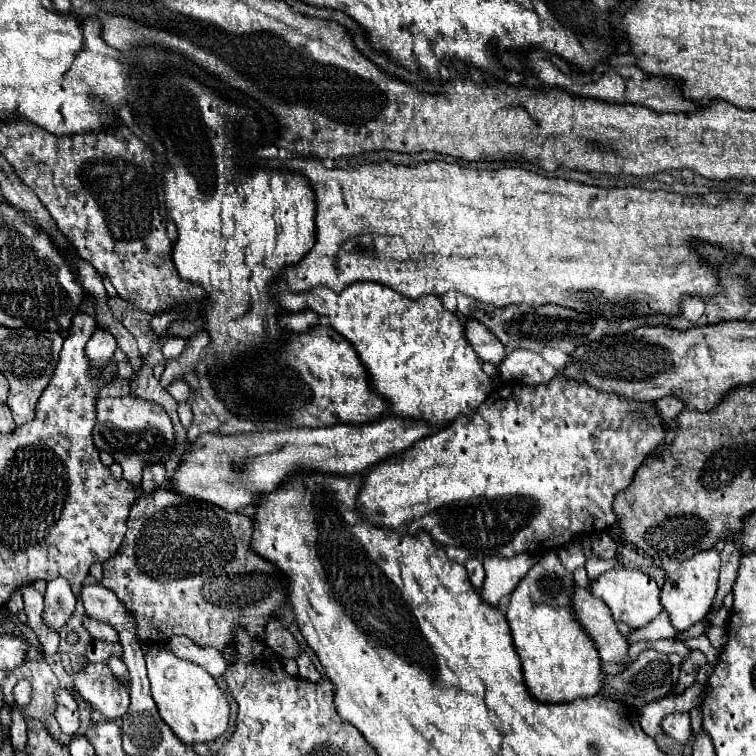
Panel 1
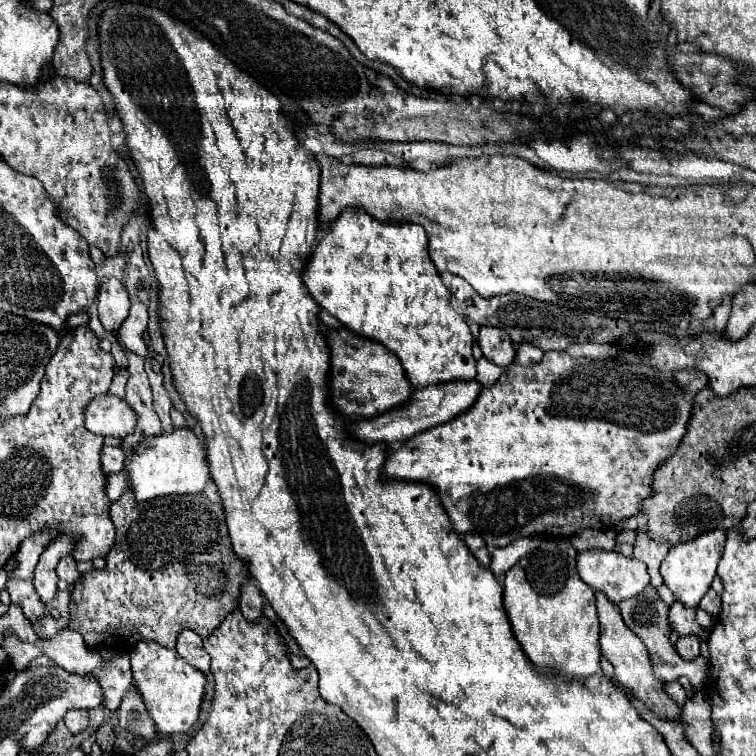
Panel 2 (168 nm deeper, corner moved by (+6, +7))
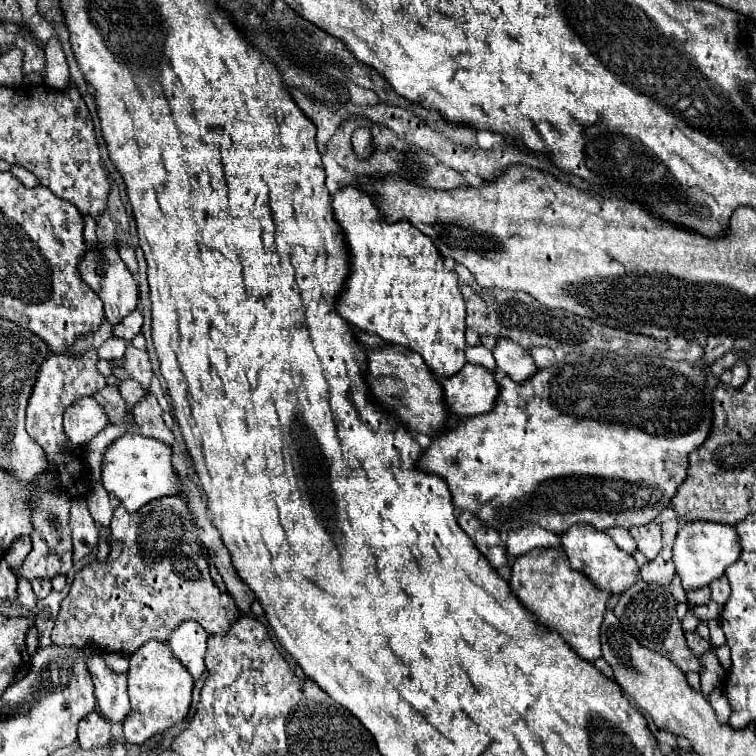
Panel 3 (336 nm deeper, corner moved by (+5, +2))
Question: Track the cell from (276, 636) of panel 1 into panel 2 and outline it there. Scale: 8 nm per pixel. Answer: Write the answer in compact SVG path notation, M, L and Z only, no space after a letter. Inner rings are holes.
M250 581L248 585L242 585L240 611L248 621L256 621L258 617L262 617L262 593L254 581Z

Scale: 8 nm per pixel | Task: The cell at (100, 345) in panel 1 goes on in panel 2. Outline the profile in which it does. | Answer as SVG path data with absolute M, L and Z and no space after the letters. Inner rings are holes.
M104 277L98 293L98 315L108 331L116 331L128 317L130 297L116 277Z

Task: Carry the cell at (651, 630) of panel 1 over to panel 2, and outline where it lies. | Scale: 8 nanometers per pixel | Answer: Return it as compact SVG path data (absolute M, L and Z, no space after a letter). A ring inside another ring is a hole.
M676 601L670 607L670 625L672 625L672 629L676 629L680 635L688 635L688 633L698 635L702 631L702 627L696 623L694 615L696 615L696 609L684 607L684 605L680 605L680 601Z

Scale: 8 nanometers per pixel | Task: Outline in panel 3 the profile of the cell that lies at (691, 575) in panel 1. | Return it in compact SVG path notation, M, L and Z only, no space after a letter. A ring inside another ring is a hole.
M687 522L677 532L673 546L673 564L675 574L681 578L685 592L709 586L717 578L721 578L725 568L731 566L737 558L739 558L739 540L733 526L723 526L715 522Z

